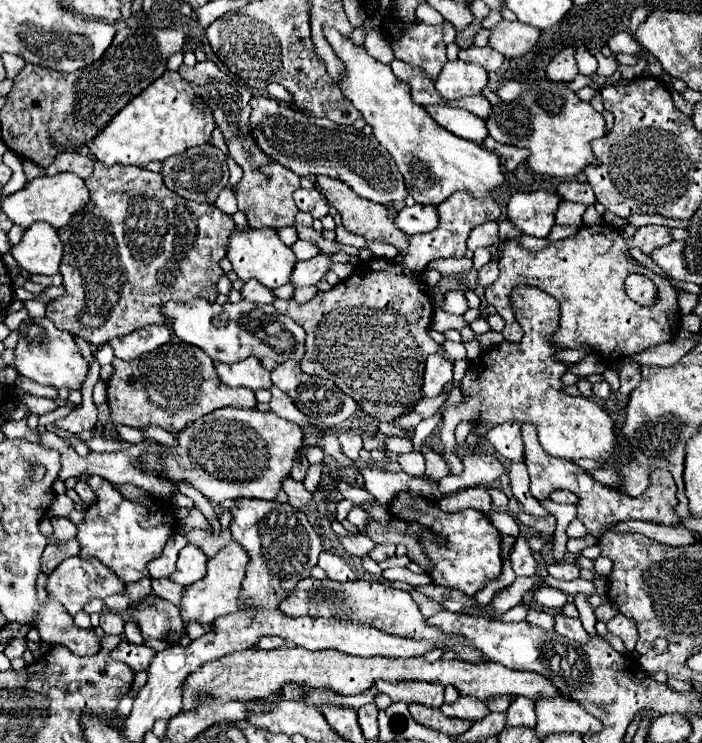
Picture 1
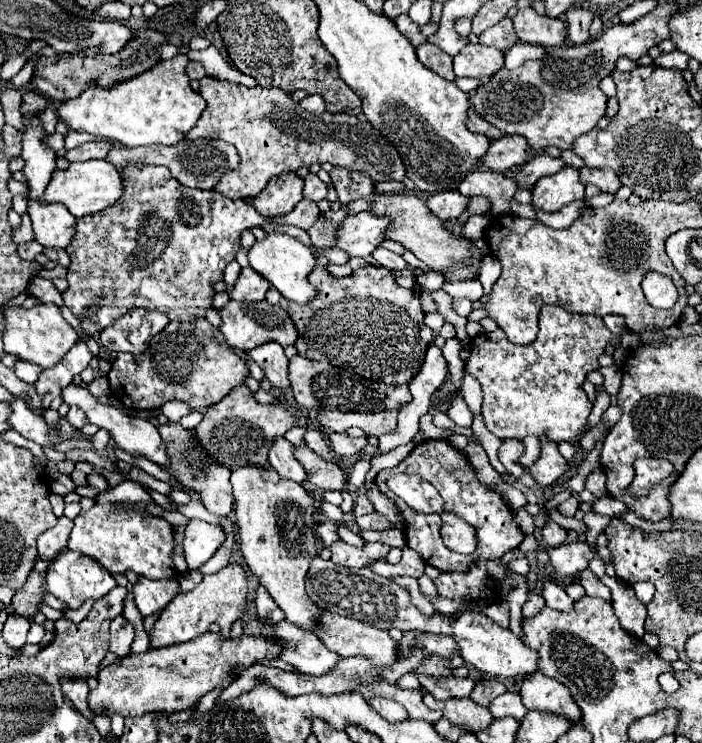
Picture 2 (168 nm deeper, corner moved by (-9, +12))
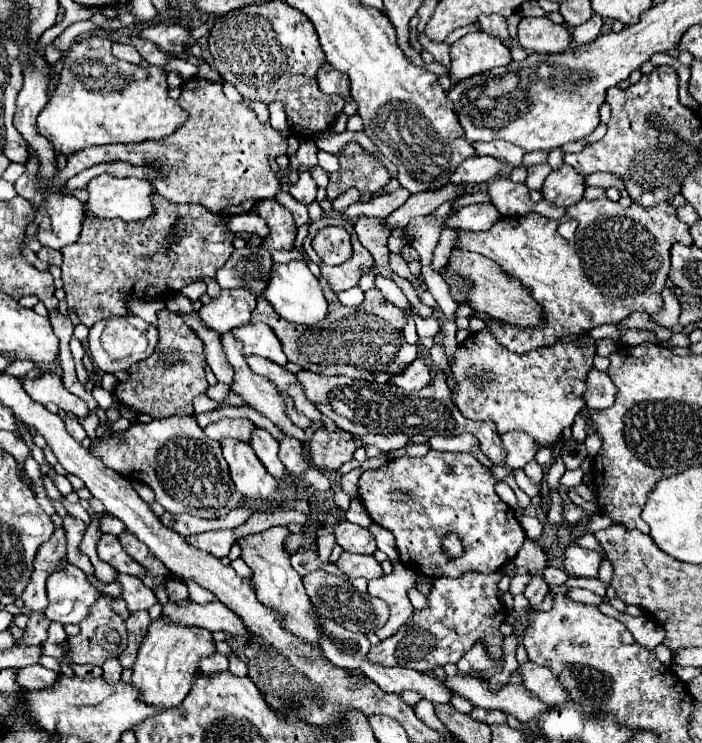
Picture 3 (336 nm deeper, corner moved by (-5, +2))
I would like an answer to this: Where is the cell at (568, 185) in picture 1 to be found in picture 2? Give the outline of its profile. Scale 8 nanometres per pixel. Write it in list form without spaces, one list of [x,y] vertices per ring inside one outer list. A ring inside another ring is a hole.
[[[585,166],[579,170],[579,178],[583,184],[595,184],[601,188],[601,192],[609,192],[609,194],[613,194],[621,186],[617,174],[611,170],[591,170]]]

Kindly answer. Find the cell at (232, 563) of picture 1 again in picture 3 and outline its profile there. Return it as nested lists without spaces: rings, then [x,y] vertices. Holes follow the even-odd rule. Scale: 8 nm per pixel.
[[[165,620],[153,622],[143,640],[143,646],[139,648],[137,662],[133,666],[131,684],[137,686],[139,700],[161,710],[179,706],[191,690],[195,672],[199,670],[199,660],[203,656],[211,656],[213,652],[215,652],[215,646],[209,630],[195,628],[195,626],[193,628],[179,626]]]

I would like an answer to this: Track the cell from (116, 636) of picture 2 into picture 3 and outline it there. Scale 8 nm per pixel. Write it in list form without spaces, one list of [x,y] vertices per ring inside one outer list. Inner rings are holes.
[[[109,658],[105,664],[103,664],[103,678],[107,680],[107,682],[111,682],[111,684],[115,684],[115,682],[119,682],[119,678],[121,678],[121,666],[119,666],[119,660],[117,658]]]

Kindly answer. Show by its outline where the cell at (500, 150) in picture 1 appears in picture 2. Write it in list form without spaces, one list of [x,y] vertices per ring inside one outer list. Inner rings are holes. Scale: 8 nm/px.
[[[501,136],[491,142],[489,152],[481,162],[491,170],[507,170],[511,166],[521,166],[531,158],[531,148],[523,136]]]

